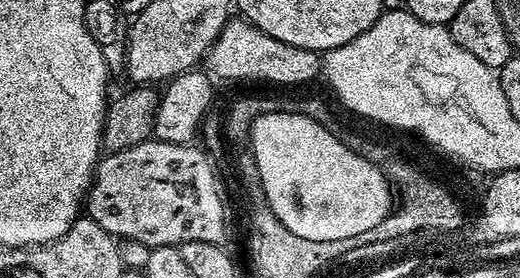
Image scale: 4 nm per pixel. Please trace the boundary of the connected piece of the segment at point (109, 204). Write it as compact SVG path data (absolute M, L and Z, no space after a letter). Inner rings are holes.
M150 137L146 143L106 154L98 162L93 182L87 192L87 215L107 233L118 240L134 239L143 245L177 247L182 243L222 242L225 235L225 199L221 196L221 183L217 180L214 160L202 148L187 143L164 143Z

